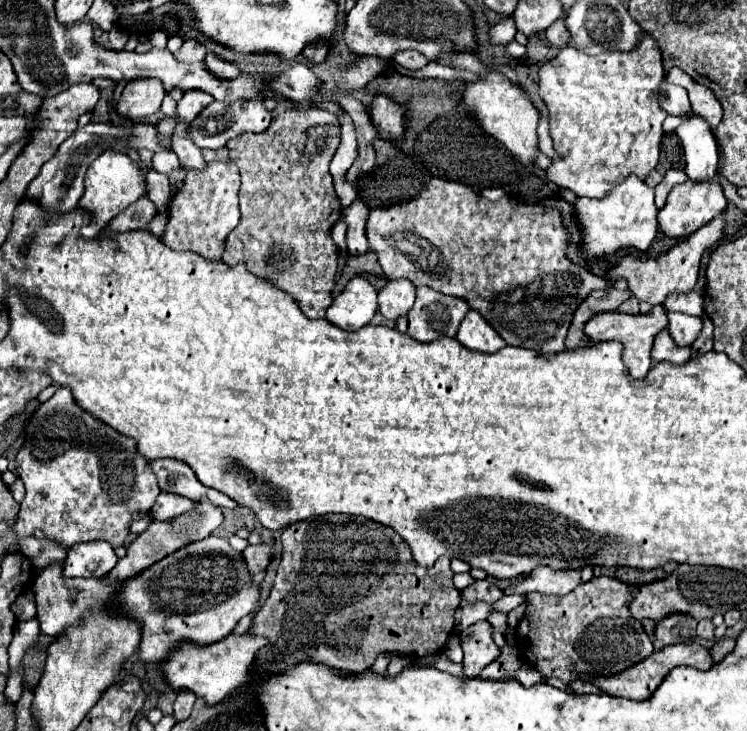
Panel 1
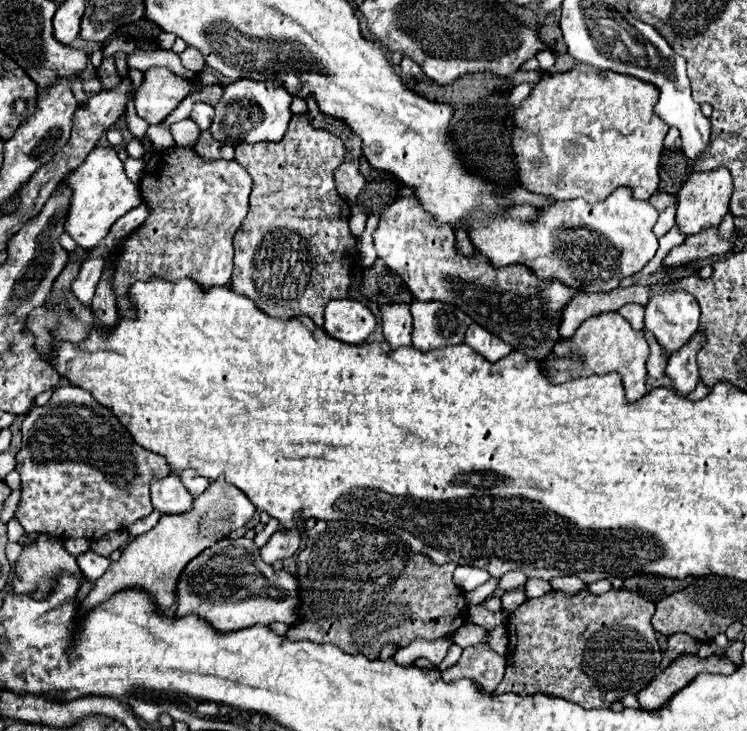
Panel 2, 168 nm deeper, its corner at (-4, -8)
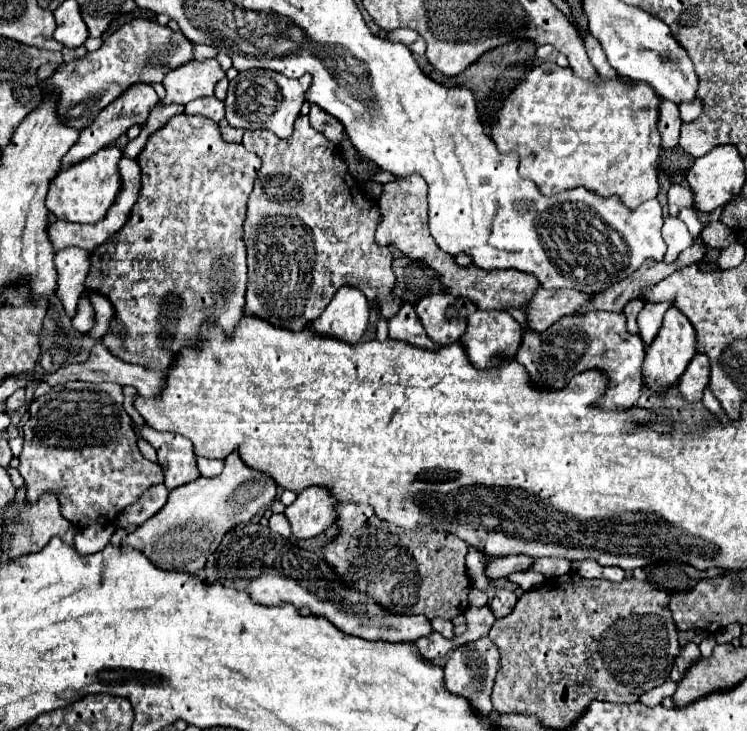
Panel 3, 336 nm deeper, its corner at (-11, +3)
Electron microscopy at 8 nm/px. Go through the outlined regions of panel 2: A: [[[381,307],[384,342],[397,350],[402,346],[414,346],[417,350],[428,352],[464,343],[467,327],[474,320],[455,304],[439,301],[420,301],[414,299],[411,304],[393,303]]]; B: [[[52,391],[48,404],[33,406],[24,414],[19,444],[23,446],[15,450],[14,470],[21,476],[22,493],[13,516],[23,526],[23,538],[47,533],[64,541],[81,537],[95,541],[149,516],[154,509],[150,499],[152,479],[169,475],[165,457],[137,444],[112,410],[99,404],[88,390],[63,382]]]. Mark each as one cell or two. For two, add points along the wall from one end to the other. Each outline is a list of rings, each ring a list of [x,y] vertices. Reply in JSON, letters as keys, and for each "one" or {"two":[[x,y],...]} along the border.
{"A":{"two":[[410,305],[411,325],[412,345]]},"B":"one"}

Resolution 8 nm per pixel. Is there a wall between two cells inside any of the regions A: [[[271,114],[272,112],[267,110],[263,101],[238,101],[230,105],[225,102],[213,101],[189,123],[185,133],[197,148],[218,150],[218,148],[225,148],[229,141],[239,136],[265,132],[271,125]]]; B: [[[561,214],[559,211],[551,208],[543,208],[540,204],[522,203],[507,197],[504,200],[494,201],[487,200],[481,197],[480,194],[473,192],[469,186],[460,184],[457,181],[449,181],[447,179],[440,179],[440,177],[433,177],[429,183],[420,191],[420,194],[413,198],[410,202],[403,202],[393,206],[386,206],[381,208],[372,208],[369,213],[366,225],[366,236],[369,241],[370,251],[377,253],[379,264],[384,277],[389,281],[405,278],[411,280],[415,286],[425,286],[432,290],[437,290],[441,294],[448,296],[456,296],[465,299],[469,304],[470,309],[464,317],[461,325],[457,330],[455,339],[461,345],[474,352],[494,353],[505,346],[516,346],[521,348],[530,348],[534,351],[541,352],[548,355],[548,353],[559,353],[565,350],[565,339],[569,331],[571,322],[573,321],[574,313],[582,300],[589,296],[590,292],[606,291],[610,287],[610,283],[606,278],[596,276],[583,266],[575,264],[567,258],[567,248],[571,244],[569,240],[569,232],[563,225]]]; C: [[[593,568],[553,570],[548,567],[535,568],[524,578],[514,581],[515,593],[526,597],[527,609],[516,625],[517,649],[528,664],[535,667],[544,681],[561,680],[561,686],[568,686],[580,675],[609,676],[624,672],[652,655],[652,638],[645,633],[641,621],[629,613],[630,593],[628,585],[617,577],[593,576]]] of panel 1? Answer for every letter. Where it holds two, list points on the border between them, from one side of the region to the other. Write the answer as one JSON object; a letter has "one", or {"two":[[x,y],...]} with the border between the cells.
{"A":"one","B":{"two":[[470,309],[476,309],[507,344]]},"C":{"two":[[593,576],[591,579],[579,583],[563,595],[530,591],[526,596]]}}

